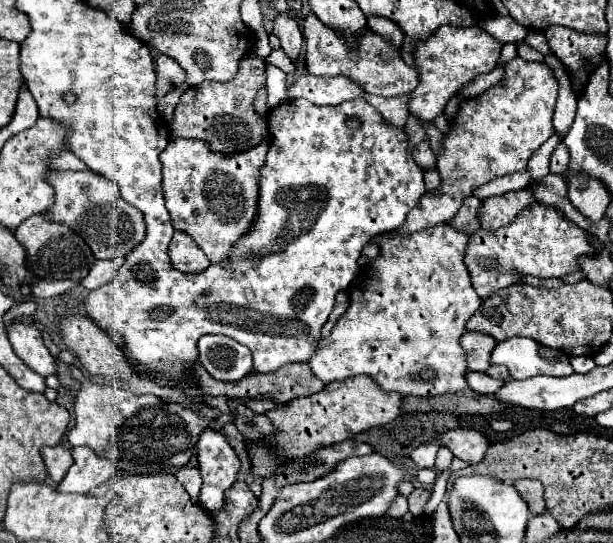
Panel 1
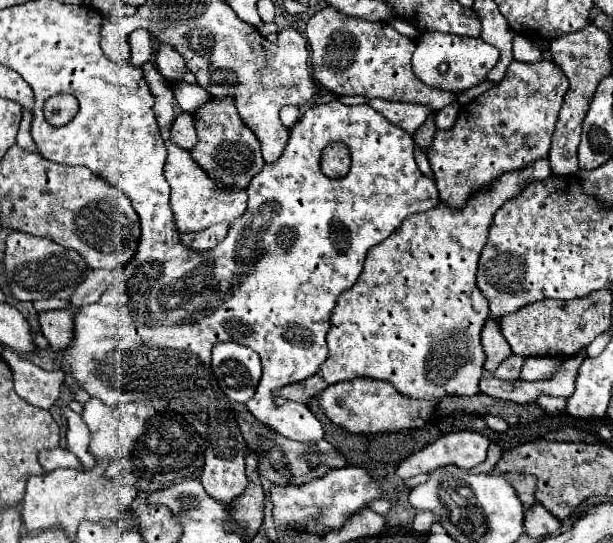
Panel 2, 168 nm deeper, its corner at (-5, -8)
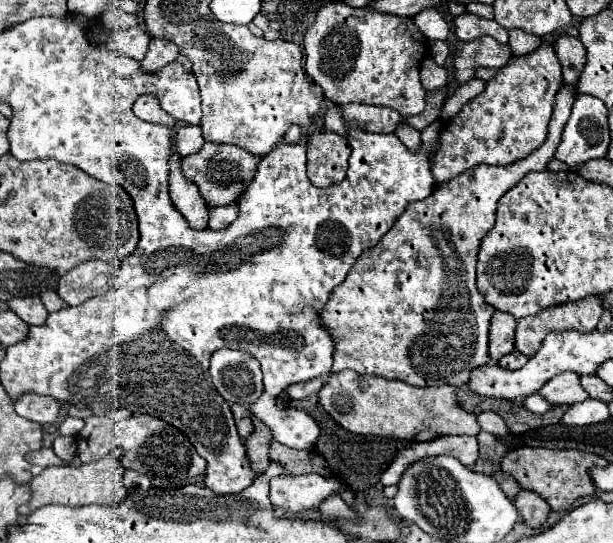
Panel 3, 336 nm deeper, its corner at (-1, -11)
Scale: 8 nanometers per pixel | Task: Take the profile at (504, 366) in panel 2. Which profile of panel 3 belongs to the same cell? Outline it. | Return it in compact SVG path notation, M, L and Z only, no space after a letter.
M512 350L508 356L504 356L500 362L498 362L498 366L500 368L506 368L506 370L518 370L518 368L522 368L524 364L526 364L526 356L524 354L520 354L518 350Z

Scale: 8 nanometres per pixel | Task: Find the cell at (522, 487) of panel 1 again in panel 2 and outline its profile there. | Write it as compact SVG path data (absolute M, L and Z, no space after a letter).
M506 473L504 475L510 485L516 489L518 499L522 501L524 507L534 505L536 497L534 497L534 485L536 485L536 477L534 475L522 475L522 473Z

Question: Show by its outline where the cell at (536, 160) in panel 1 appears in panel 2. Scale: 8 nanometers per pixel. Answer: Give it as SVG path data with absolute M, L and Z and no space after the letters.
M538 159L526 169L504 173L494 179L490 189L484 187L478 189L478 193L474 191L462 209L450 209L440 203L430 211L410 215L386 241L370 249L366 253L362 275L338 297L336 307L330 313L330 355L320 369L324 381L334 385L354 377L382 379L390 381L410 399L442 399L448 395L470 397L478 393L478 381L486 375L486 353L480 333L490 315L488 301L476 287L478 257L488 241L488 229L500 205L514 197L514 193L520 193L522 185L548 177L550 173L546 159Z

